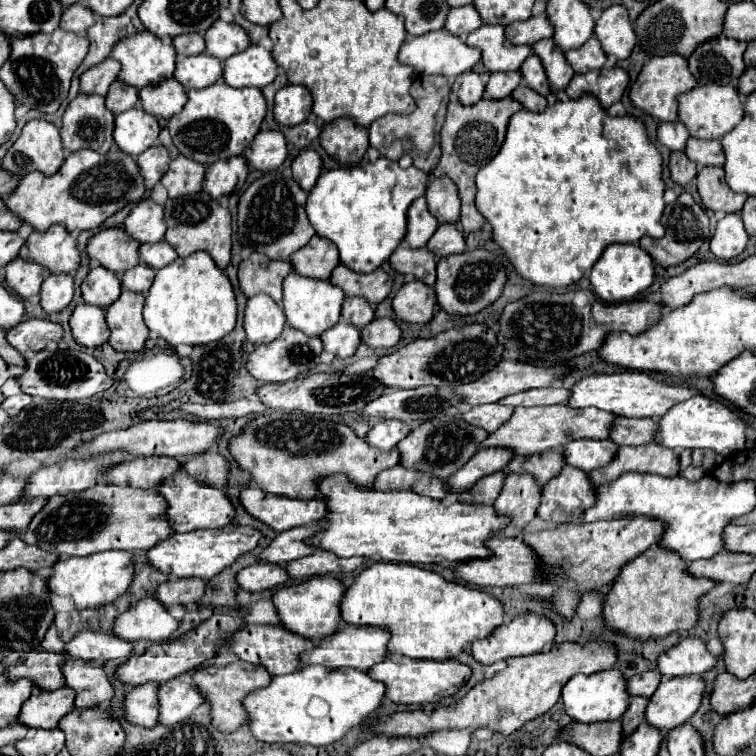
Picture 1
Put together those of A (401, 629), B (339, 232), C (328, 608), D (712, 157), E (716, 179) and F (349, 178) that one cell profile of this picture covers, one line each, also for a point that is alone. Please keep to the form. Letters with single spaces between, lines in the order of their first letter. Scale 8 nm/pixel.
A
B F
C
D
E

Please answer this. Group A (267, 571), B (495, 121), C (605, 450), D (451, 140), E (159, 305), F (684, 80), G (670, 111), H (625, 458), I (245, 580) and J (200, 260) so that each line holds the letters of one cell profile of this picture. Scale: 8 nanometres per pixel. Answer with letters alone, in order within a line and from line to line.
A I
B D
C
E J
F G
H

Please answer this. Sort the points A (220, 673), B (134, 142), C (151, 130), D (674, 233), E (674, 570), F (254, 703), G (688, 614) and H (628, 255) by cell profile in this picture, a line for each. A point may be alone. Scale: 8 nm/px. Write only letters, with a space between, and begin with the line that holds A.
A
B C
D
E G
F
H

